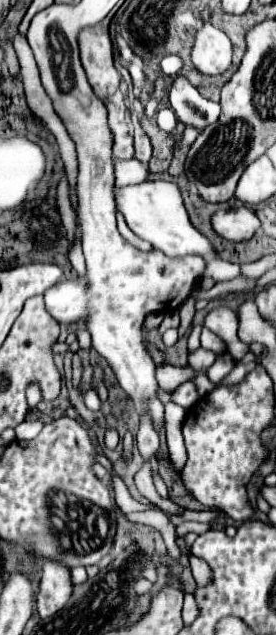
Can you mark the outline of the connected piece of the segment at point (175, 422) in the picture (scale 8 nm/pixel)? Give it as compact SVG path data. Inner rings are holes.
M174 402L166 404L166 440L176 466L184 466L186 448L182 438L182 424L186 420L186 410Z

